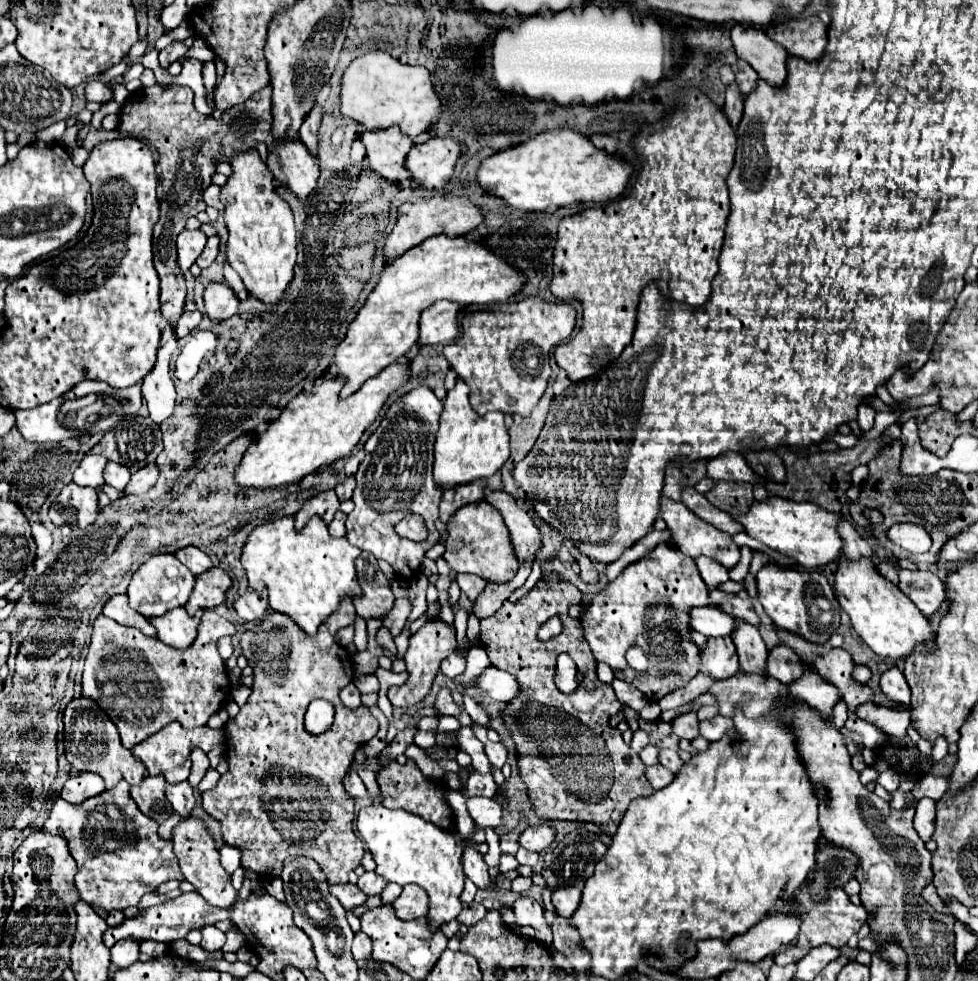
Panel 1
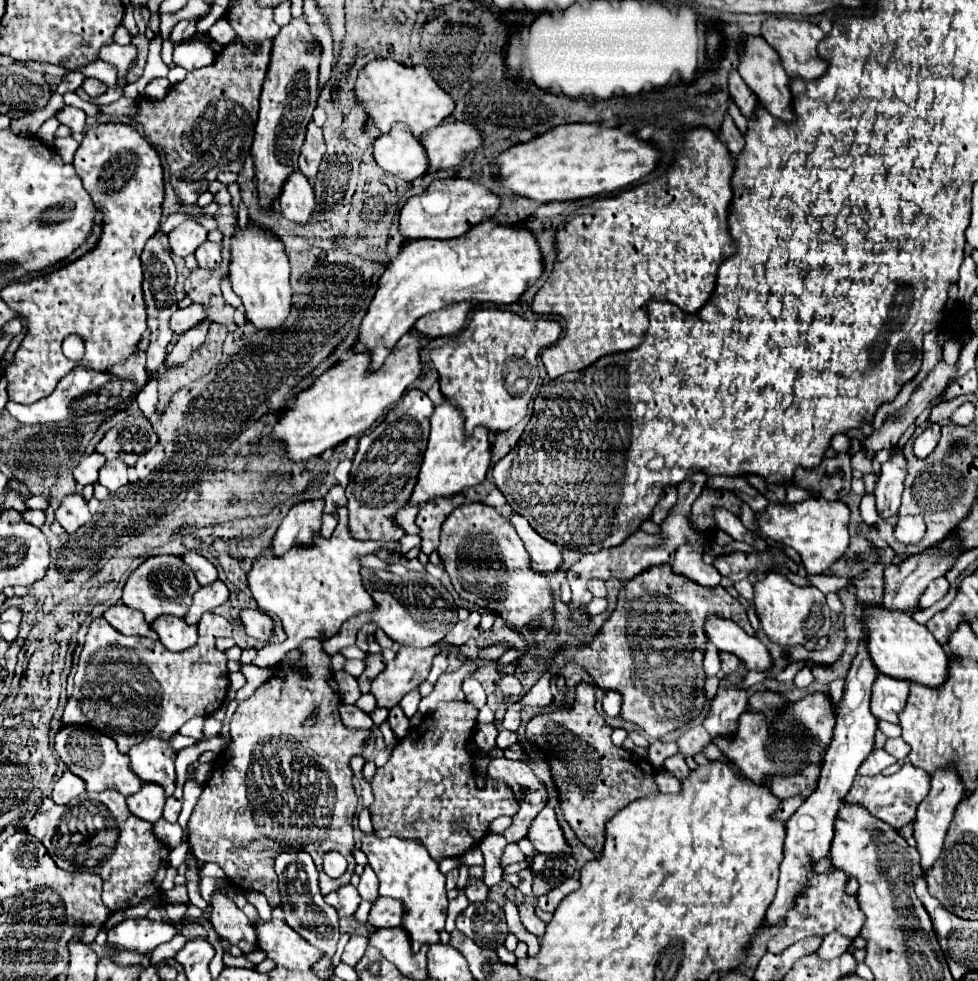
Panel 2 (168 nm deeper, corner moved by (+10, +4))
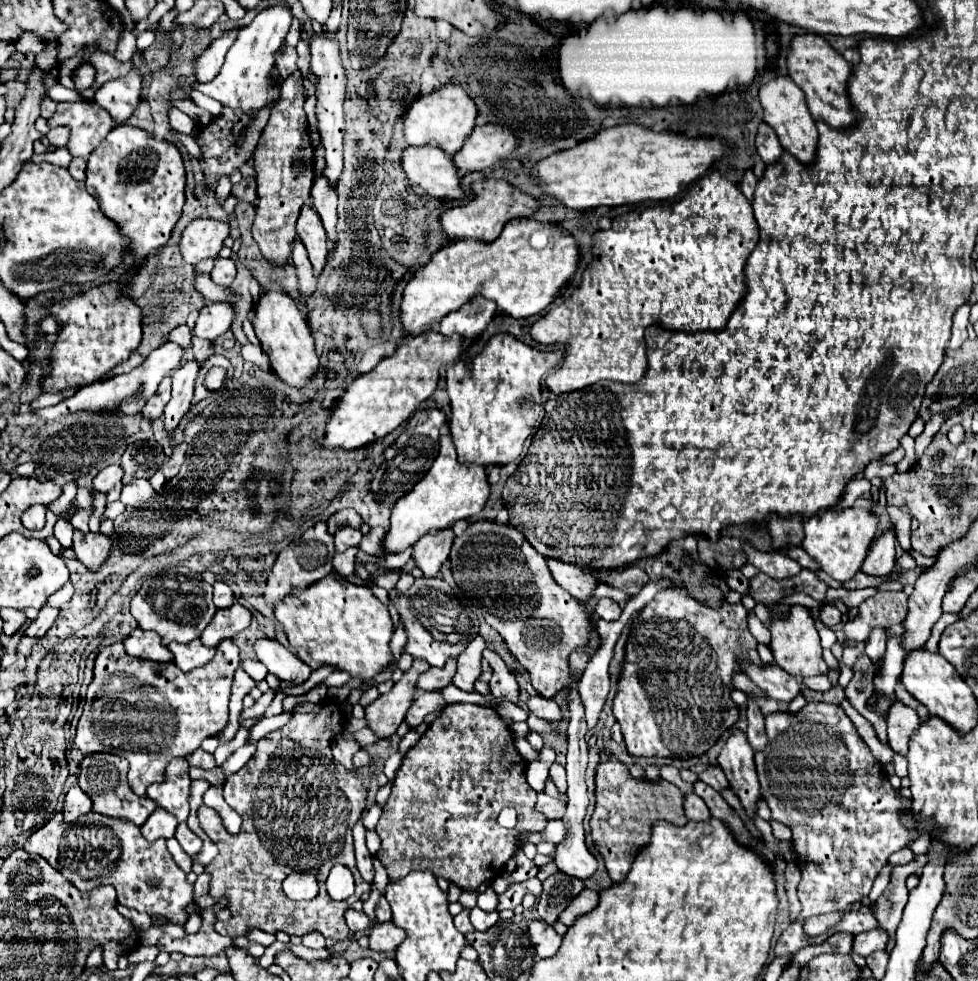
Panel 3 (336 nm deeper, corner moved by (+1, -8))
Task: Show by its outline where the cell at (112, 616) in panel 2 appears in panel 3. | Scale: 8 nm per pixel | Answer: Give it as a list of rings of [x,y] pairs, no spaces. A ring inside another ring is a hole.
[[[139,627],[131,633],[131,637],[127,637],[123,641],[123,645],[131,657],[147,659],[153,663],[171,663],[173,661],[171,651],[161,645],[159,635],[151,633],[151,631],[143,631]]]

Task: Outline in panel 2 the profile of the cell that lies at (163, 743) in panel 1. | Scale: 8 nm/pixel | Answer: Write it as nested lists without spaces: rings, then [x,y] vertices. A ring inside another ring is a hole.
[[[176,733],[170,739],[158,739],[150,737],[134,747],[130,747],[130,767],[142,781],[152,781],[164,787],[166,795],[172,795],[176,785],[176,773],[174,773],[174,761],[178,751],[184,747],[194,745],[196,739],[184,737]]]

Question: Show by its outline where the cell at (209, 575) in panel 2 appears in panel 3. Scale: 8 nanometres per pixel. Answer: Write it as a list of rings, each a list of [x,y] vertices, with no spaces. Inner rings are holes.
[[[217,581],[217,583],[213,585],[213,589],[215,589],[213,601],[215,601],[215,605],[217,605],[219,609],[229,609],[229,607],[235,605],[235,595],[233,595],[233,591],[231,591],[229,585],[225,585],[223,581]]]

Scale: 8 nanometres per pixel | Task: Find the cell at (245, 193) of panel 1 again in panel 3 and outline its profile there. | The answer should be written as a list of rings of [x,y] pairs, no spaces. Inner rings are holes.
[[[273,285],[267,293],[261,295],[259,303],[251,311],[253,327],[257,333],[257,339],[261,341],[263,351],[271,359],[271,369],[291,387],[303,389],[319,371],[319,357],[315,353],[315,341],[311,337],[311,329],[307,327],[307,321],[303,319],[301,311],[297,311],[297,303],[291,295],[281,291],[277,285]]]

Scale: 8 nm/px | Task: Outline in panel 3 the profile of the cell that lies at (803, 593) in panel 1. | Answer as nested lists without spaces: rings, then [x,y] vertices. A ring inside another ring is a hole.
[[[801,605],[791,607],[789,617],[783,619],[775,619],[771,623],[771,651],[775,657],[775,663],[787,671],[793,677],[813,677],[813,675],[823,675],[827,673],[827,663],[821,657],[821,641],[819,641],[819,633],[815,629],[815,621],[811,619],[809,611]]]

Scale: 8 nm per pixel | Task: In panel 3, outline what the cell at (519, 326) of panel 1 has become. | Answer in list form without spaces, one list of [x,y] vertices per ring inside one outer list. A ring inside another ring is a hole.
[[[499,333],[491,337],[485,349],[463,361],[455,361],[455,365],[447,367],[447,393],[451,397],[451,419],[449,419],[449,433],[453,445],[457,449],[461,463],[477,463],[477,465],[509,465],[521,453],[527,437],[531,437],[543,419],[543,405],[541,405],[541,379],[545,373],[555,369],[563,359],[561,349],[553,351],[537,351],[513,335]]]

